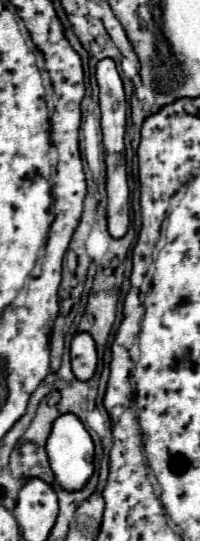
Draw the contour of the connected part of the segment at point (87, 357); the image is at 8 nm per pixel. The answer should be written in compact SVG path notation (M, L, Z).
M80 332L74 336L72 346L70 346L70 356L72 356L72 372L76 374L78 380L90 380L96 372L98 364L98 354L96 354L96 344L90 334Z

